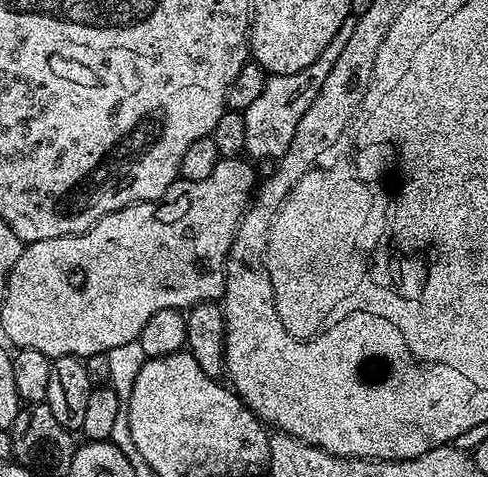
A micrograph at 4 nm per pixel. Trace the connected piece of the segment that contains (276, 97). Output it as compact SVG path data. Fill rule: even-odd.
M348 17L342 24L342 28L338 28L334 40L326 44L322 56L318 56L318 60L314 60L310 68L302 68L302 72L293 74L271 75L266 88L262 88L262 93L255 98L254 104L250 104L250 108L242 111L246 120L244 149L253 159L279 160L288 151L290 140L294 140L294 132L298 132L298 120L302 120L304 113L310 109L313 100L320 94L320 88L326 76L330 76L330 68L334 68L338 56L342 56L342 48L346 48L346 43L350 40L355 27L356 18Z

